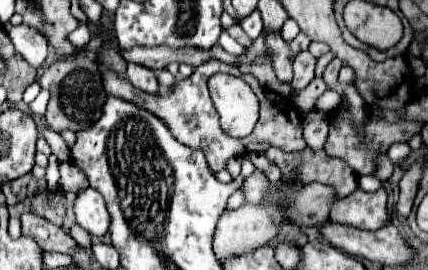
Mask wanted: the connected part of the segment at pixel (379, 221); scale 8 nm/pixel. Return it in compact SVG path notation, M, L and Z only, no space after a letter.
M358 187L354 193L334 203L330 221L370 231L382 229L390 221L388 191L380 189L376 193L366 193Z

